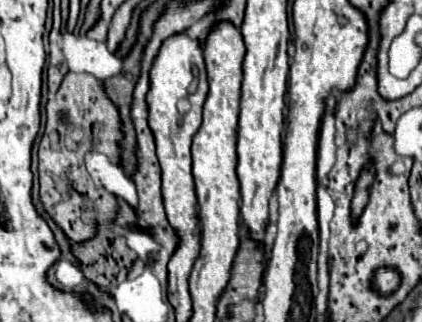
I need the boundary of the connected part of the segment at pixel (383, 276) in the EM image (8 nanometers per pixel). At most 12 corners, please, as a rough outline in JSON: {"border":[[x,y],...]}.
{"border":[[379,269],[375,287],[389,295],[399,285],[395,269]]}

